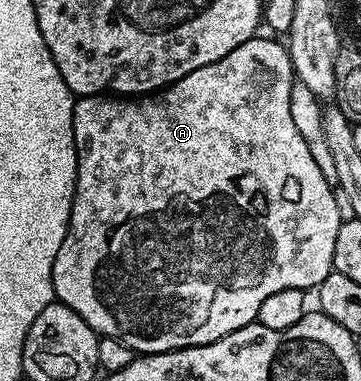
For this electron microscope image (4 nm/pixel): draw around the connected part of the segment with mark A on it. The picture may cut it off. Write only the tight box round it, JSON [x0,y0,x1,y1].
[51,38,341,354]

